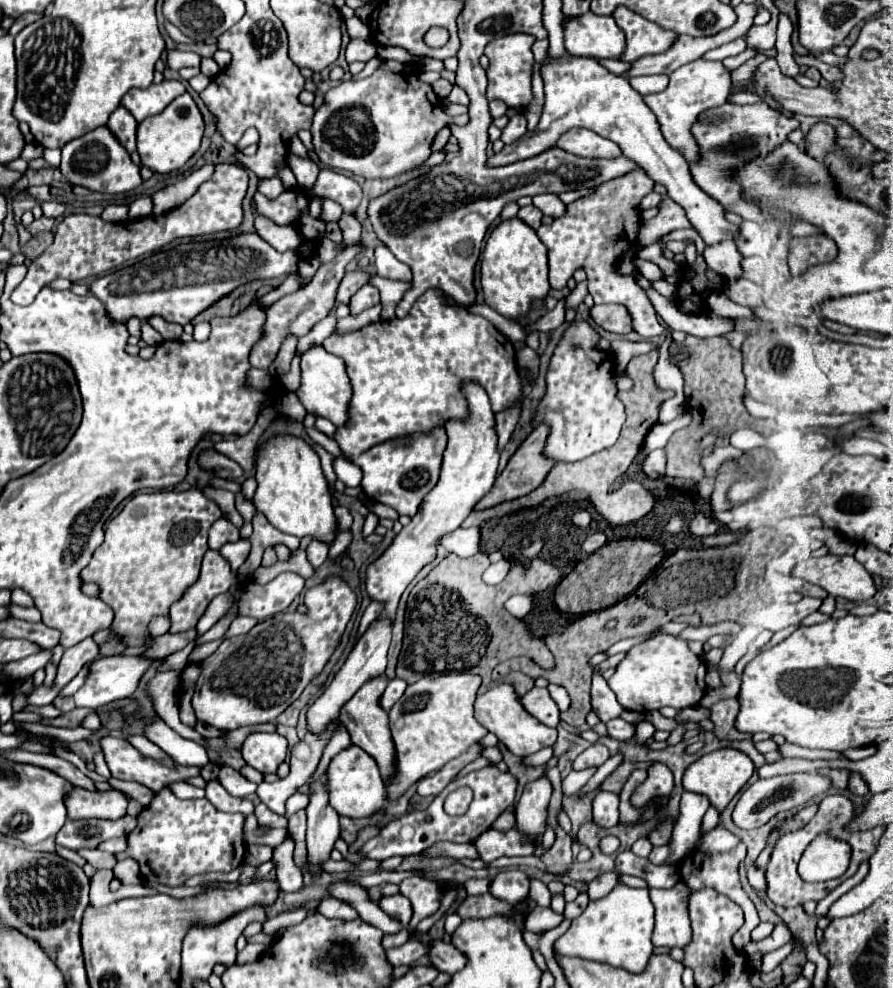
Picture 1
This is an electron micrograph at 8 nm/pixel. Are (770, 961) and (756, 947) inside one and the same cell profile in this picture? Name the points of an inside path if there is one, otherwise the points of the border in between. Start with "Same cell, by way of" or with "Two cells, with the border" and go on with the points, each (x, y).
Two cells, with the border (765, 955), (786, 945), (794, 935)

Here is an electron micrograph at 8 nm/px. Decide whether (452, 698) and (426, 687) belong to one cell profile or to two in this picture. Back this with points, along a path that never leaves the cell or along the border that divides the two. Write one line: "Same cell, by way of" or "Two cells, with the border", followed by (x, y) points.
Same cell, by way of (445, 685)

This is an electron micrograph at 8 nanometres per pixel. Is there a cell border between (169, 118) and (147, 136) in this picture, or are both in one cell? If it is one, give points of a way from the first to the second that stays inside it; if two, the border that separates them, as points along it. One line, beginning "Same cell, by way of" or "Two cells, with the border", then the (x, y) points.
Same cell, by way of (159, 126)

